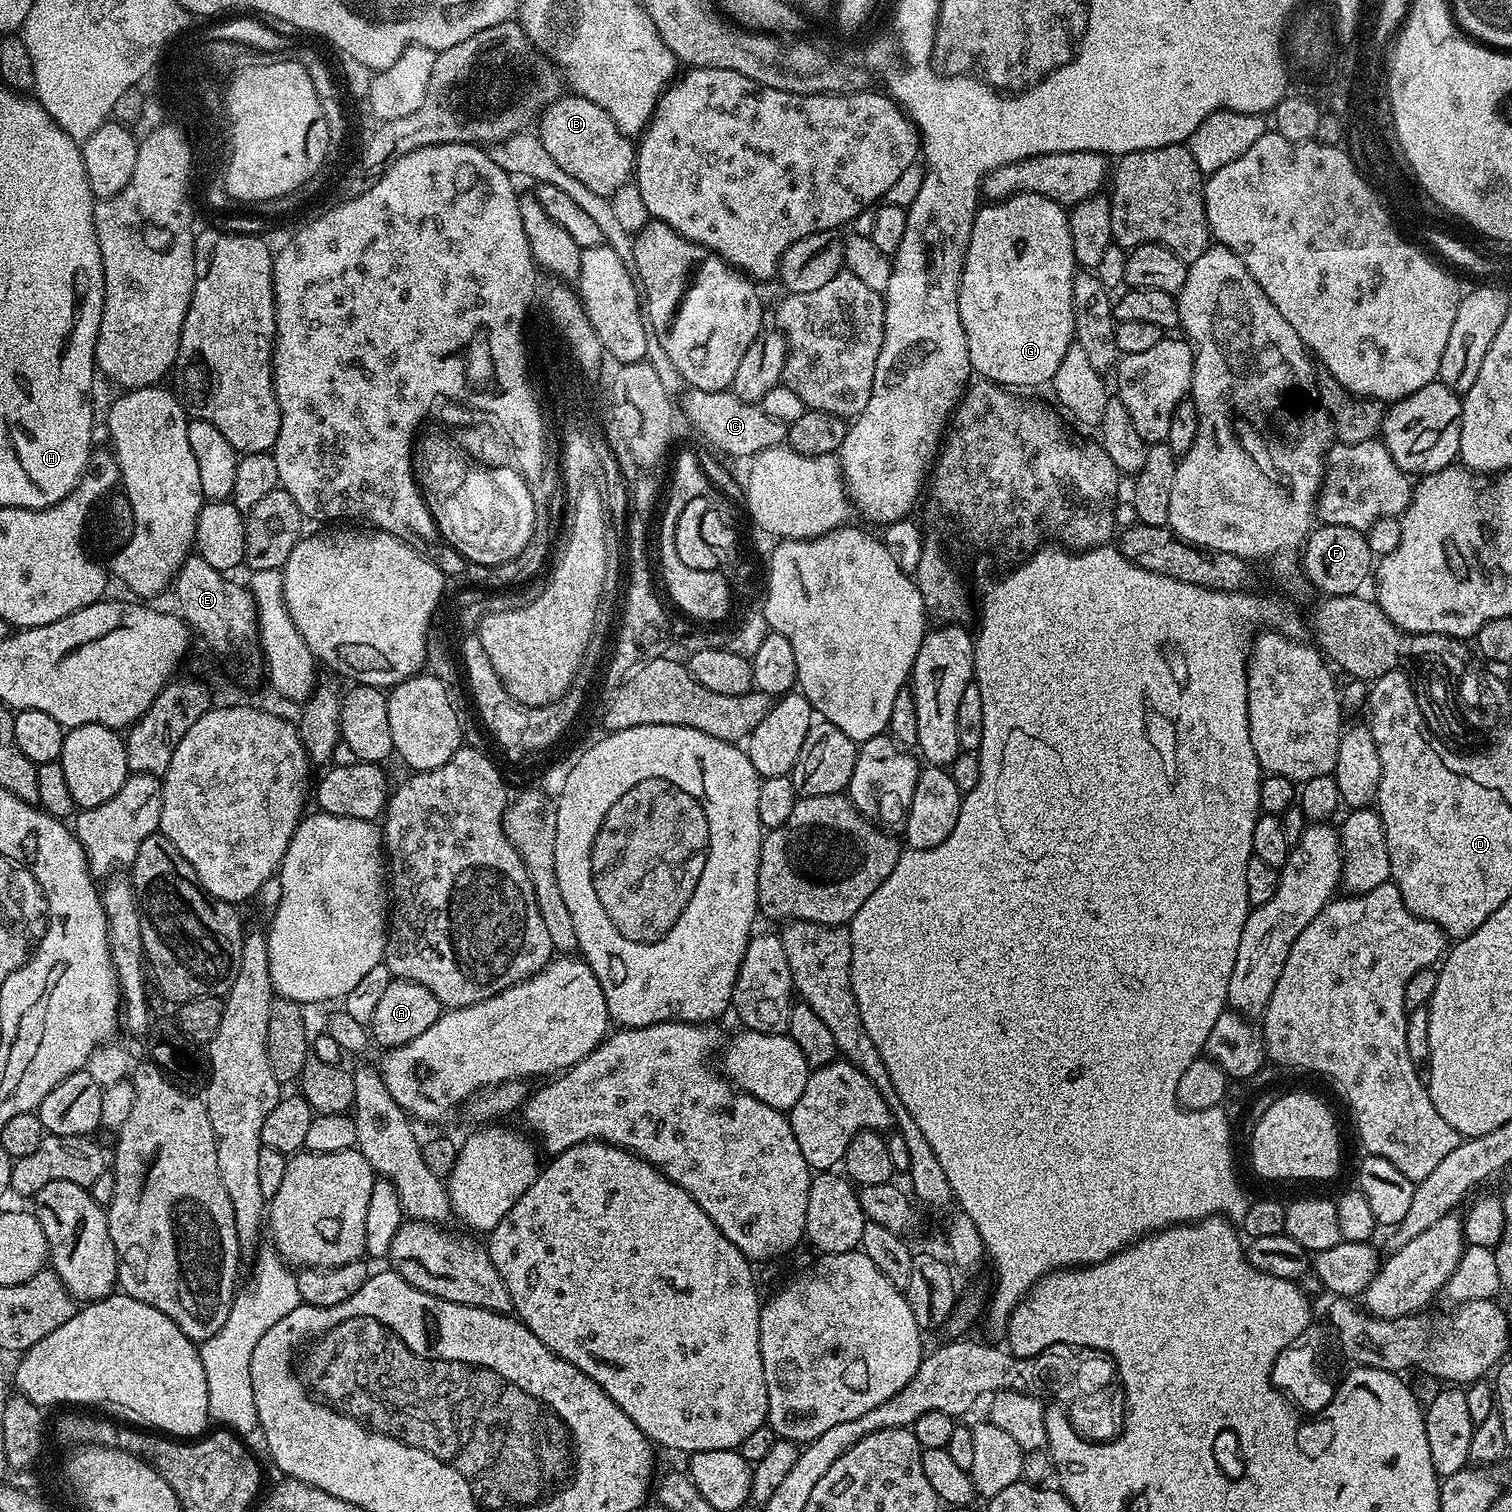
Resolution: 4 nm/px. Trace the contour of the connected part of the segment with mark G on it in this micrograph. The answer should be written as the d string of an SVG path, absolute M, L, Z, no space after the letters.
M1019 192L1005 200L988 202L977 211L976 221L972 223L970 234L970 246L966 250L964 269L960 275L960 293L958 294L958 314L962 318L962 330L966 334L966 346L970 350L970 362L972 371L977 377L985 381L1007 386L1012 390L1024 390L1031 384L1047 385L1062 363L1066 350L1074 343L1076 331L1074 330L1074 298L1072 297L1072 283L1078 271L1078 265L1074 258L1074 242L1070 242L1070 226L1068 225L1068 212L1065 205L1056 200L1046 198L1042 194L1033 192Z

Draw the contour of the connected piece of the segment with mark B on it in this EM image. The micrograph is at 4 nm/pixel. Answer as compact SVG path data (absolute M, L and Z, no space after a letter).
M561 94L553 100L538 117L538 137L558 165L595 194L611 197L613 192L633 179L636 167L633 141L618 130L614 118L610 118L602 106L586 98Z

